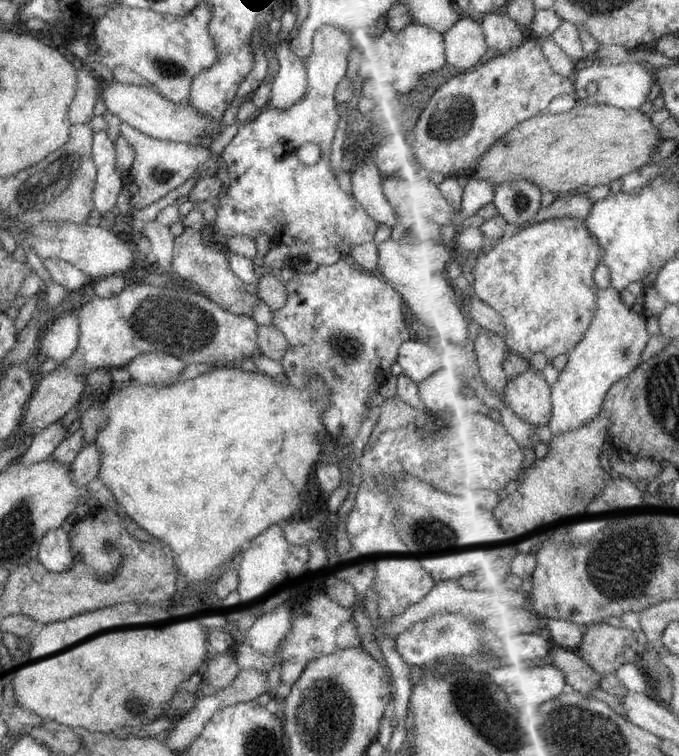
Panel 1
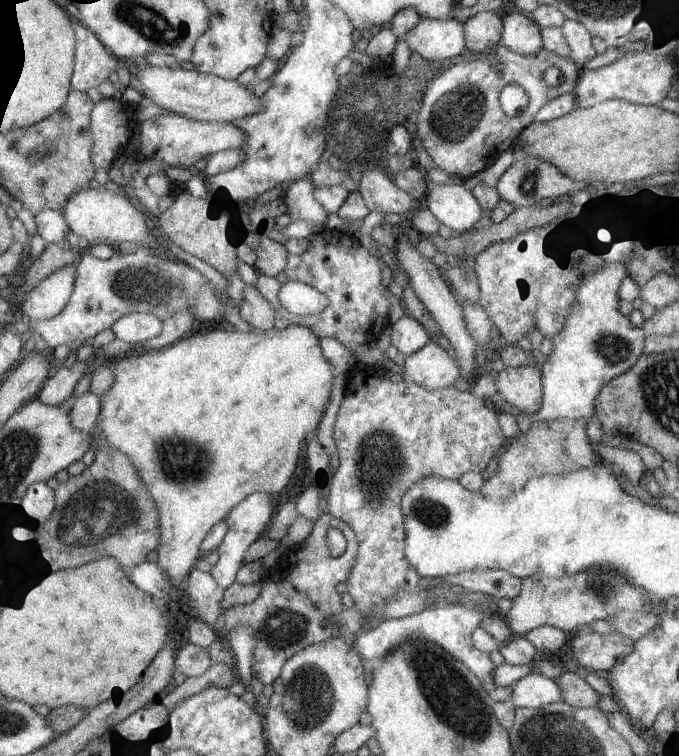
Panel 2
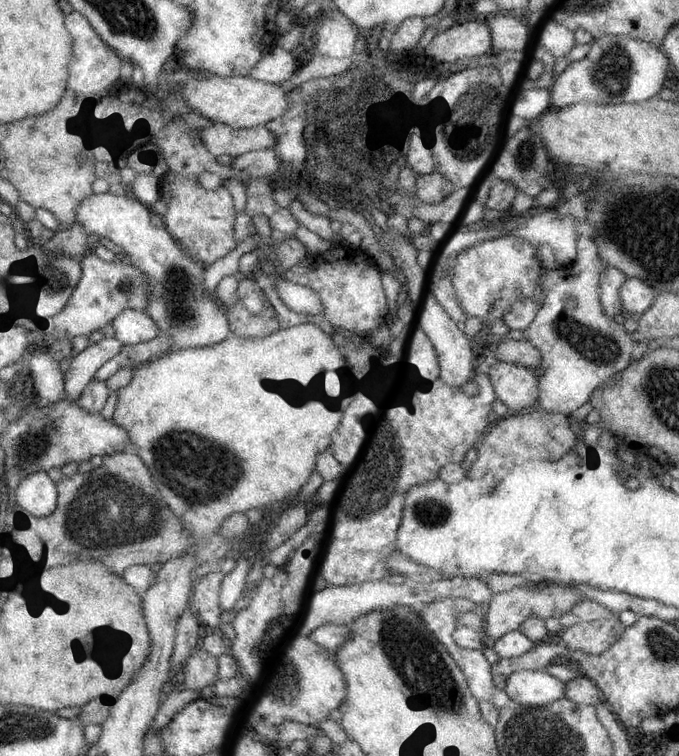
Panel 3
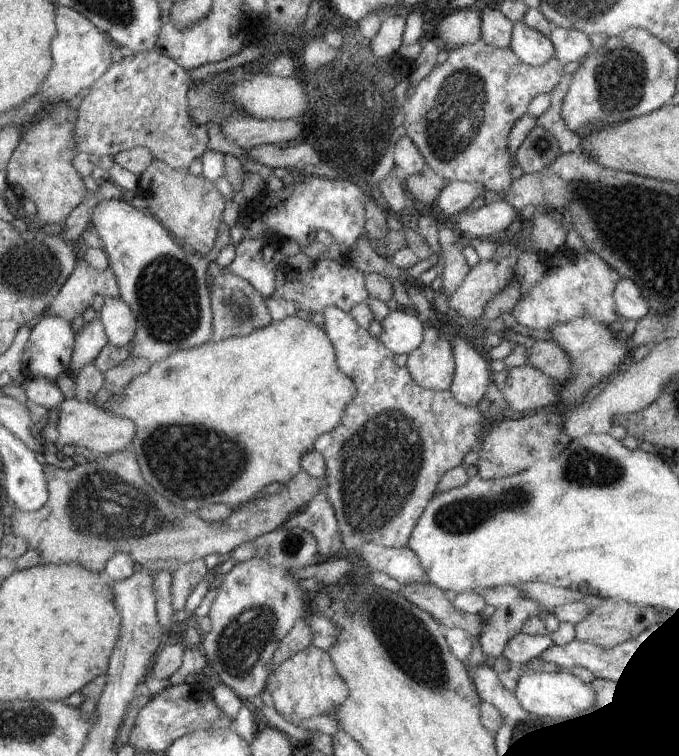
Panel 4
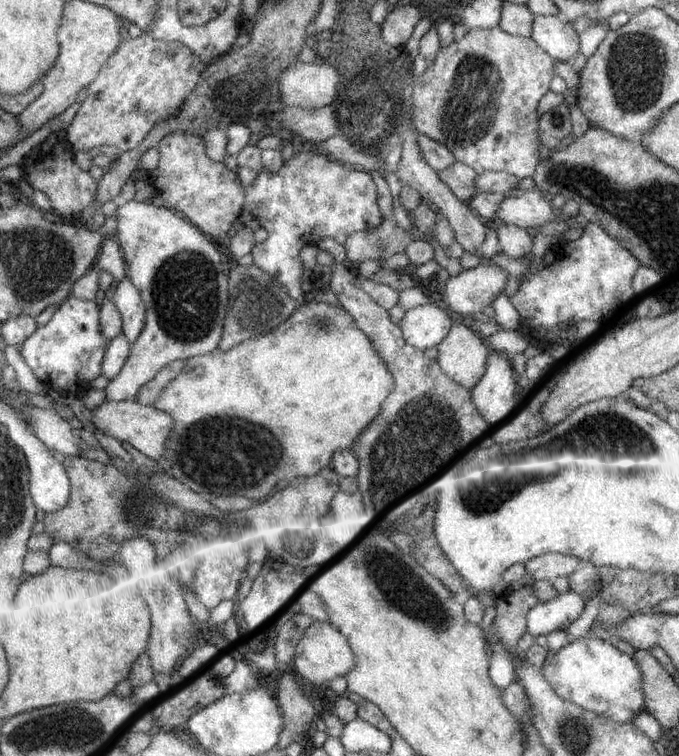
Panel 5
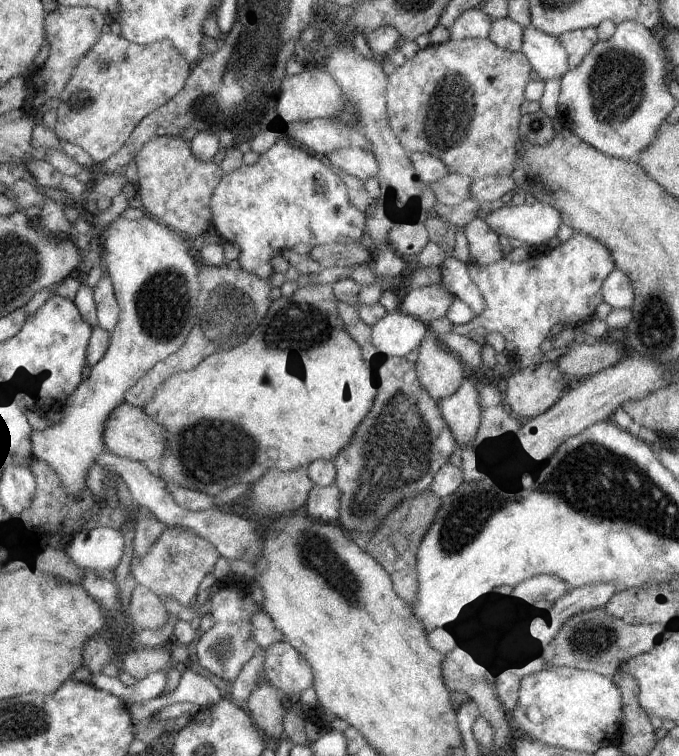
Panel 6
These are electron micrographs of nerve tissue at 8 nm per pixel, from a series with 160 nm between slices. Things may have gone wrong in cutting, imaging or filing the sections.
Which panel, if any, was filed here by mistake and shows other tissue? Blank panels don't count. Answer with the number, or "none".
none

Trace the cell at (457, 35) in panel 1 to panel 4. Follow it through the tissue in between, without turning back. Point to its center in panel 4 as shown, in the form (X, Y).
(496, 30)

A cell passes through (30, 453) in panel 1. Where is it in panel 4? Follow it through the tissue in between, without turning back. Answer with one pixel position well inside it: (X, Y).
(90, 341)

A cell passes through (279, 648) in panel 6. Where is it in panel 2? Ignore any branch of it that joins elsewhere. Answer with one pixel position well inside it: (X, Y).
(322, 692)

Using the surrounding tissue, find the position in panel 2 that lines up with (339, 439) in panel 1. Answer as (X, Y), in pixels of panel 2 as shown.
(330, 410)

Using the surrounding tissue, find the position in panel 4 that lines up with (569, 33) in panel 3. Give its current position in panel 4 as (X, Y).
(586, 41)

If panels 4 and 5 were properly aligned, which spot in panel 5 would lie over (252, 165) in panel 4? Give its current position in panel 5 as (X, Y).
(269, 156)

